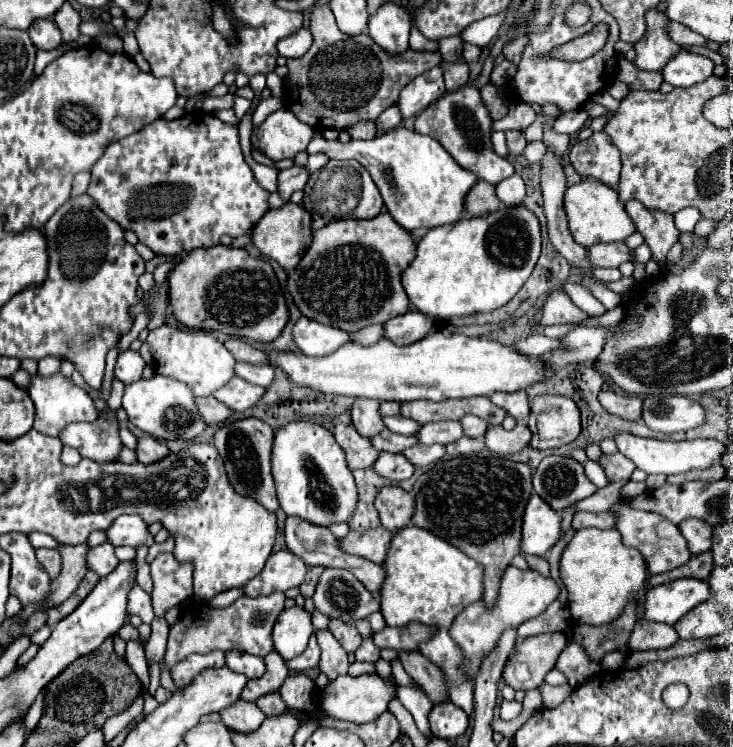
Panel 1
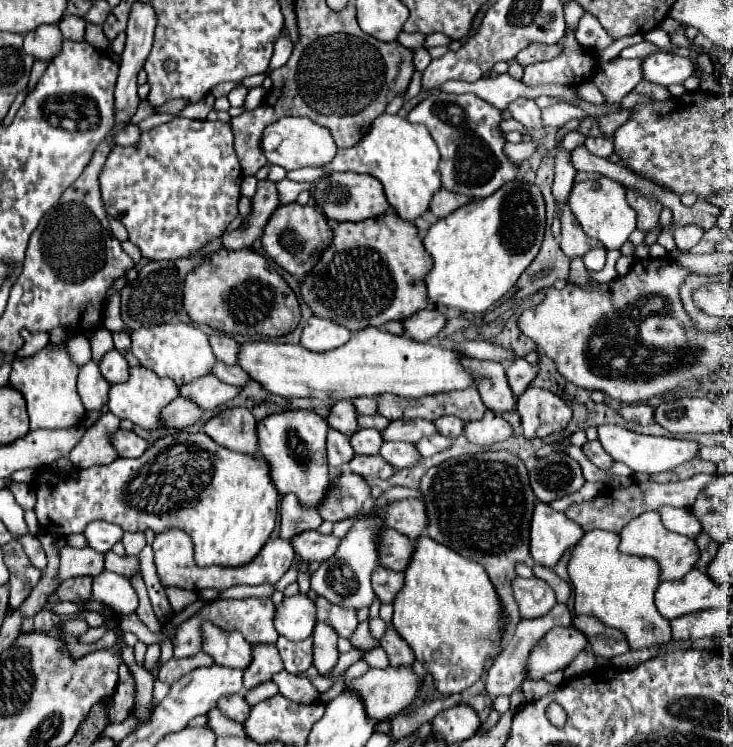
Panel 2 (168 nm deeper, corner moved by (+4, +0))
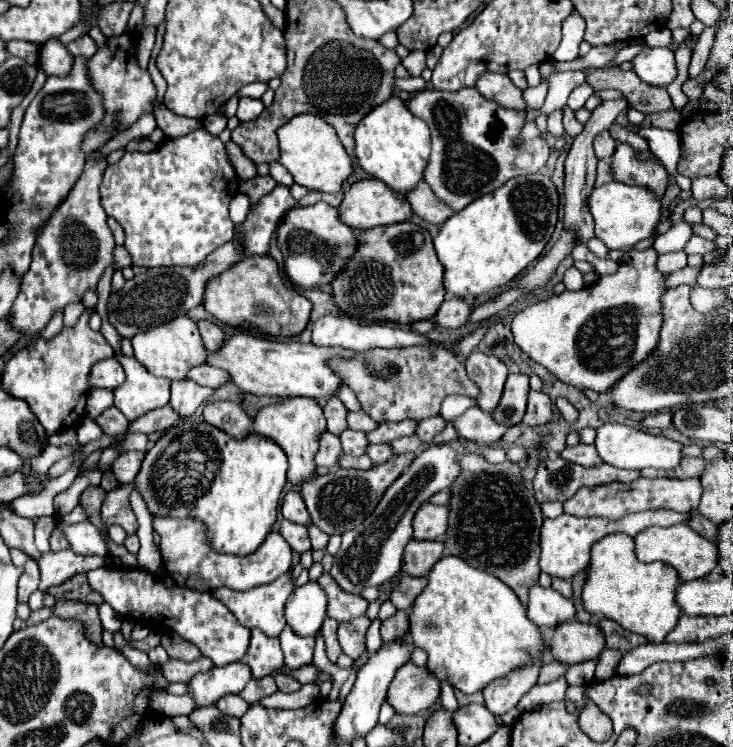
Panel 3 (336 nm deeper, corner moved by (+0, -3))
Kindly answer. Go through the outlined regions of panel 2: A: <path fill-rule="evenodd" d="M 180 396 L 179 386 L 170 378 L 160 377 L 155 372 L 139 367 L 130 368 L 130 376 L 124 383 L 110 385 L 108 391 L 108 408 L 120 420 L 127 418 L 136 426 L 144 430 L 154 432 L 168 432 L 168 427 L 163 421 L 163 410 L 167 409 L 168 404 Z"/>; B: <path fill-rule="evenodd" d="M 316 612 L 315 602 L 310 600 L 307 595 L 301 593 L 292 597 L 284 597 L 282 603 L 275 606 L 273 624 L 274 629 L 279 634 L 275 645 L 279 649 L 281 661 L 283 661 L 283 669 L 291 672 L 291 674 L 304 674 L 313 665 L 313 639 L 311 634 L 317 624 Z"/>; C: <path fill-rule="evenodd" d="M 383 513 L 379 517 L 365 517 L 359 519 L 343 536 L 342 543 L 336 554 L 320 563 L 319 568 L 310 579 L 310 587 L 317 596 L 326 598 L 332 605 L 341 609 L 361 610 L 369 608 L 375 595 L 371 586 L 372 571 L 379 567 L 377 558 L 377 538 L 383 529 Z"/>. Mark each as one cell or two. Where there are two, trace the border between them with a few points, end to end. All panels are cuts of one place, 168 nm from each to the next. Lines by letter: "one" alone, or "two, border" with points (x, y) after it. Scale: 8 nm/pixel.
A: one
B: two, border (279, 636), (282, 635), (291, 641), (299, 641), (308, 636), (310, 637)
C: one

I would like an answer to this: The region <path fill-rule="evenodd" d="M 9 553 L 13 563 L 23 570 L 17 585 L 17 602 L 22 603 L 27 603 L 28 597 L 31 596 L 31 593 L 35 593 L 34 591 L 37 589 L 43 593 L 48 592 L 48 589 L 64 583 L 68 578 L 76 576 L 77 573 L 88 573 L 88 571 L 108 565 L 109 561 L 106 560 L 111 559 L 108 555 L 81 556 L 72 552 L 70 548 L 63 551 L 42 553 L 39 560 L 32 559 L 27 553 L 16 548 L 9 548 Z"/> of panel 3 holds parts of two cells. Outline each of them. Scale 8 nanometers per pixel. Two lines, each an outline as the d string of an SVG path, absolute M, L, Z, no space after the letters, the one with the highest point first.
M9 548L9 553L13 563L23 570L17 585L17 602L27 603L31 593L39 589L40 572L37 560L20 549Z
M69 549L57 552L40 554L37 564L40 572L39 590L48 592L48 589L60 585L77 573L88 573L99 567L108 565L110 556L92 555L81 556Z

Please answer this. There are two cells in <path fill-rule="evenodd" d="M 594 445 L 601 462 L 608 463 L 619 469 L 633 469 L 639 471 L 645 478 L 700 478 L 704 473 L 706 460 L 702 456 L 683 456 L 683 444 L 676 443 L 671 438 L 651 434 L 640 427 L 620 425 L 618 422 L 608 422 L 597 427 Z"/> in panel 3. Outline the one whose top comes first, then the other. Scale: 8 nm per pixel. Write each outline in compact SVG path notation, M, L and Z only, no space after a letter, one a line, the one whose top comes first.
M608 422L600 425L595 430L597 435L594 445L601 457L601 462L608 463L613 467L619 467L619 469L637 471L646 468L674 469L683 459L683 444L676 443L671 438L653 435L650 431L640 427L634 428L626 424L620 425L618 422Z
M683 456L680 464L674 469L654 469L646 468L639 471L640 475L645 478L674 478L674 479L689 479L700 478L701 473L704 473L706 460L702 456Z

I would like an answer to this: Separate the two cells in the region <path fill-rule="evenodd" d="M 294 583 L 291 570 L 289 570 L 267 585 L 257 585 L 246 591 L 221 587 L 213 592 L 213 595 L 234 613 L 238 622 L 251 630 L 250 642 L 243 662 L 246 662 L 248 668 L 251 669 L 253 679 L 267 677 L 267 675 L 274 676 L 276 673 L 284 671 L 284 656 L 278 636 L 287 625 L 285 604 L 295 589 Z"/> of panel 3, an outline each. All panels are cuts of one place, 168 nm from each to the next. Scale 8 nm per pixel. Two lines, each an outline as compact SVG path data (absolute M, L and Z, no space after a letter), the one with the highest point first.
M289 570L272 581L272 583L267 583L267 585L257 585L253 589L247 589L246 591L235 591L227 587L221 587L216 589L213 595L234 613L238 622L244 627L248 627L250 630L257 627L269 637L278 637L281 630L287 625L285 604L295 589L294 583L291 570Z
M251 629L250 642L243 662L251 669L253 679L284 671L284 656L278 637L269 637L262 630Z

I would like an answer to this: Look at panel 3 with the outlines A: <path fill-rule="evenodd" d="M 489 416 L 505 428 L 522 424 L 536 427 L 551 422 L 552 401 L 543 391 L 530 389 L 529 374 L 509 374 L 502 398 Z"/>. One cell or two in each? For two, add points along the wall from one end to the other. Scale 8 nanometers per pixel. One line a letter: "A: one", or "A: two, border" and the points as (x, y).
A: two, border (530, 389), (526, 395), (526, 407), (520, 421), (521, 424)

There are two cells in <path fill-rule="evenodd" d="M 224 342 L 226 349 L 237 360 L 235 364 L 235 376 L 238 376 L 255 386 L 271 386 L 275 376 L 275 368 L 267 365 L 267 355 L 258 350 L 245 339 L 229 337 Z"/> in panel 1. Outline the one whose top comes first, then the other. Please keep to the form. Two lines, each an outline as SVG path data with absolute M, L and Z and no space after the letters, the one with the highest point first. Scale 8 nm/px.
M229 337L227 339L224 342L224 346L226 346L226 349L232 353L232 357L238 362L252 365L267 364L266 353L253 347L251 342L236 337Z
M236 362L235 376L238 376L250 384L255 386L271 386L275 376L275 368L267 364L252 365L249 363Z

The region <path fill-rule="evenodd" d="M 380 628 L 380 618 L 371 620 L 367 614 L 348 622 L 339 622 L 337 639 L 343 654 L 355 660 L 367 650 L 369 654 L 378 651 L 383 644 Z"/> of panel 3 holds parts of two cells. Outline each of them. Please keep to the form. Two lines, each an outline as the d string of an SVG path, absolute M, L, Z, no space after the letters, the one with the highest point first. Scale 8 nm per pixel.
M362 615L348 622L339 622L337 639L343 649L343 654L358 659L367 651L365 635L371 624L368 615Z
M380 618L371 620L371 624L367 629L365 635L367 650L369 654L378 651L378 649L380 649L380 646L382 646L383 644L382 636L380 634L380 628L381 628Z

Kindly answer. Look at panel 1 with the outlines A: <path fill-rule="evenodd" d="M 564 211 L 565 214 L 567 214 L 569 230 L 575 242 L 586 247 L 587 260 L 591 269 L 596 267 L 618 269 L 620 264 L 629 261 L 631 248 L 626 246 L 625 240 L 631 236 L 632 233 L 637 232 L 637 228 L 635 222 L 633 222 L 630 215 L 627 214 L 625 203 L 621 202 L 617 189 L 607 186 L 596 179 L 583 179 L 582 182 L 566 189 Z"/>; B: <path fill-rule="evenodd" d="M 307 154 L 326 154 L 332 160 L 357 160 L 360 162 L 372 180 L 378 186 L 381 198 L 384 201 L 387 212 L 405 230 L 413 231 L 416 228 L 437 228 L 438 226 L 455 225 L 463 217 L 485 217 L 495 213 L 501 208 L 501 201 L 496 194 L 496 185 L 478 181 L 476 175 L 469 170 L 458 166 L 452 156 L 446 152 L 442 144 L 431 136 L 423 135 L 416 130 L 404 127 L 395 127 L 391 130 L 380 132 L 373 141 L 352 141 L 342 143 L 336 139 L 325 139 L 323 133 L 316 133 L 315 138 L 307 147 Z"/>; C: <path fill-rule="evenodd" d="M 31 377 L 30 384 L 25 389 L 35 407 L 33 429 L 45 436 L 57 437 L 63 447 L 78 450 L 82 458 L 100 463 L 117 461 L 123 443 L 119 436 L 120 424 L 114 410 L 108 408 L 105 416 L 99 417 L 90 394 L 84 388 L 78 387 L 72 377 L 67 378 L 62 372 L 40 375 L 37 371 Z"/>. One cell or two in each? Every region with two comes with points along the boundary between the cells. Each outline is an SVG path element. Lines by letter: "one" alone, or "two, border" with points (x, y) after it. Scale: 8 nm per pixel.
A: two, border (624, 242), (600, 241), (586, 248)
B: two, border (477, 180), (463, 198), (463, 207), (466, 215)
C: two, border (99, 417), (89, 422), (75, 421), (66, 425), (57, 436)

